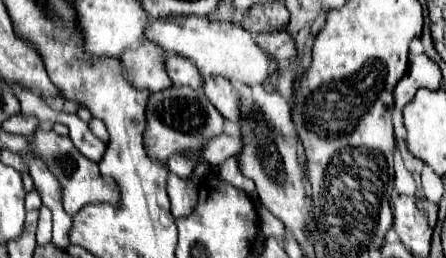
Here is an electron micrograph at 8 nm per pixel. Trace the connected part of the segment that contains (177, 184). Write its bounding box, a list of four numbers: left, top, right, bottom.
[167,174,197,218]

